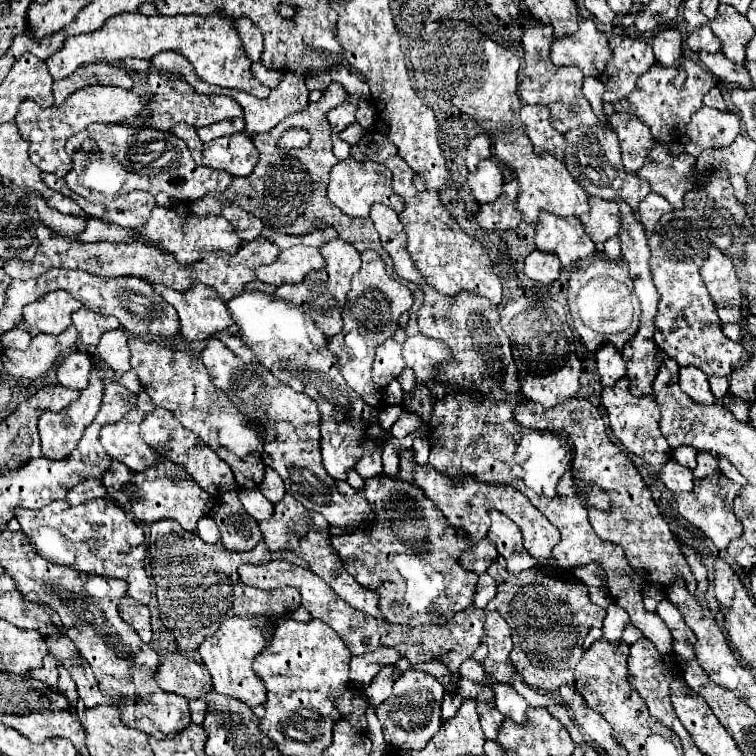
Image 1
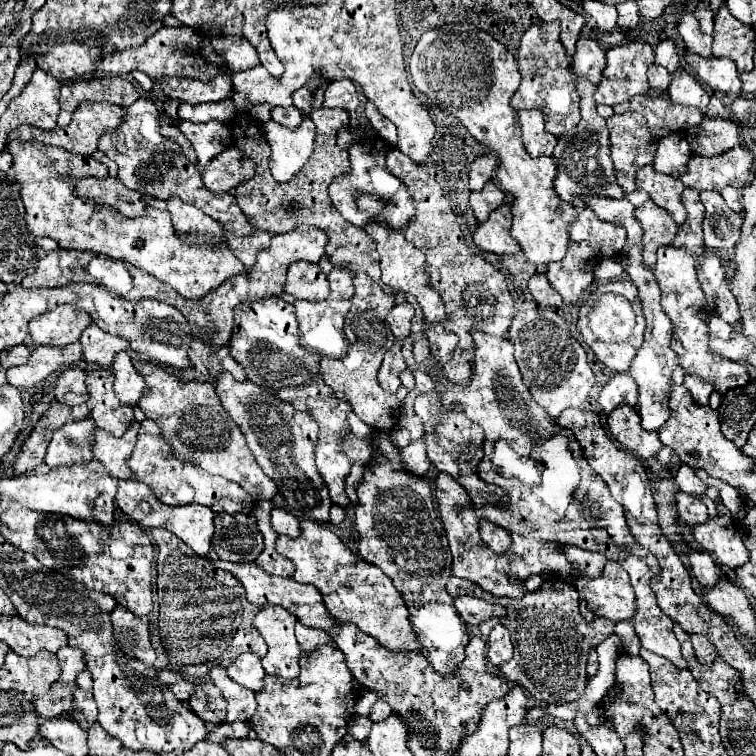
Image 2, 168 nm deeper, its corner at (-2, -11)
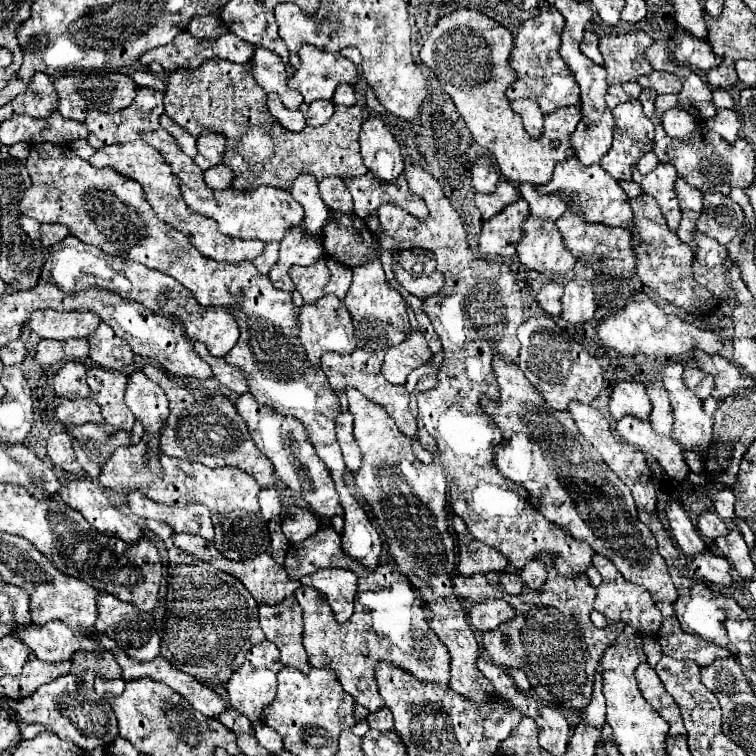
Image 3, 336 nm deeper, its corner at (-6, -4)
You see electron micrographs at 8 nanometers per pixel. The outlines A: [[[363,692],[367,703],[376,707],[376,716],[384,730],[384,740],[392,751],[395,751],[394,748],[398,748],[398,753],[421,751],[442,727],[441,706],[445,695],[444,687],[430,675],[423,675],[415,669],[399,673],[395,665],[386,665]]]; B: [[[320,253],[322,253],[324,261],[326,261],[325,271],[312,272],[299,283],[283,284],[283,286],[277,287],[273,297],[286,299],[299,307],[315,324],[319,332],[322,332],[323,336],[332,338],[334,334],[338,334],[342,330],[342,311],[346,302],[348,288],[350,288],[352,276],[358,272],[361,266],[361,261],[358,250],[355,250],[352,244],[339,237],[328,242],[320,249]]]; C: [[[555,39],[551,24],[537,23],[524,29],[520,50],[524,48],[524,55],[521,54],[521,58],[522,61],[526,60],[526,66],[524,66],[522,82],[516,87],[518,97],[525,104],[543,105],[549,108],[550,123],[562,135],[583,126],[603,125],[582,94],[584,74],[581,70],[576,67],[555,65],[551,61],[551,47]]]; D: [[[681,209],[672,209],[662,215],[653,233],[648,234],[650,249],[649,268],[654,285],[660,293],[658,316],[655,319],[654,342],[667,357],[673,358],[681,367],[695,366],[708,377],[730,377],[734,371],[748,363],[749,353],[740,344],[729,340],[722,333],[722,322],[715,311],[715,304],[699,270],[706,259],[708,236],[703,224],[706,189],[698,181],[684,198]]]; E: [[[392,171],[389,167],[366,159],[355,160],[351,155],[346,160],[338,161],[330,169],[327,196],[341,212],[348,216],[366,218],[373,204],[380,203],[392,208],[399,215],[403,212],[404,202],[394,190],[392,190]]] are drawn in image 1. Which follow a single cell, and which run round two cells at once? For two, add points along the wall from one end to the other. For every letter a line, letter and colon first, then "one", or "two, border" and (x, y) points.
A: two, border (400, 673), (392, 682), (392, 688), (388, 697), (376, 707)
B: one
C: one
D: one
E: one

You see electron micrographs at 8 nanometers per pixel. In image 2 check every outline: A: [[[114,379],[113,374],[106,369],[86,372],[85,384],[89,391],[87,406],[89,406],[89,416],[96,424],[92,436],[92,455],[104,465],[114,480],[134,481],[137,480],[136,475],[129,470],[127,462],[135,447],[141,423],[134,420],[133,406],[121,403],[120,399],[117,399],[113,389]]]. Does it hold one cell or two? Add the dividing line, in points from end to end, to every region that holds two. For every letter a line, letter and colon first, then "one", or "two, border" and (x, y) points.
A: two, border (133, 419), (120, 436), (108, 430), (96, 428)

